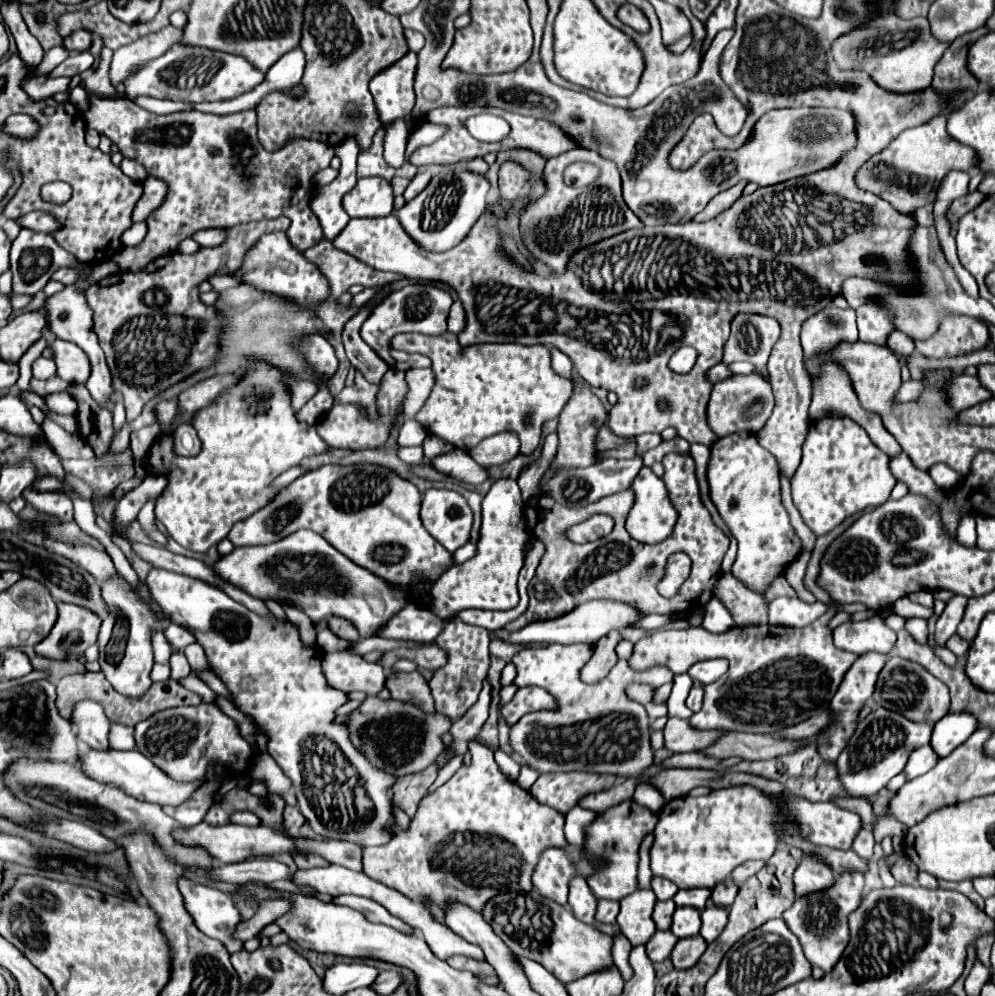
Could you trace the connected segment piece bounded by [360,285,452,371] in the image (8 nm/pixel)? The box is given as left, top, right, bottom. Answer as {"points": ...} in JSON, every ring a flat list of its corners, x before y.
{"points":[[406,285,398,291,392,291,380,305,374,307,372,315,364,321,360,335,362,339,392,367,392,369,412,369,412,367,428,368,431,360,420,354,402,353,390,349,390,341,398,333,414,331,414,333,426,333,426,335,442,335,446,333,446,319,452,305,452,297,448,291,434,287,434,285]]}

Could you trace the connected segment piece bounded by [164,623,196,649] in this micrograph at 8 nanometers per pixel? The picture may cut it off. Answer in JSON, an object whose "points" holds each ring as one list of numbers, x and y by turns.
{"points":[[170,623,170,625,164,629,164,637,168,639,170,645,174,645,174,647,178,647,178,649,184,649,188,643,194,643,194,641,196,641,196,639,190,637,190,633,188,633,184,627,174,625,174,623]]}

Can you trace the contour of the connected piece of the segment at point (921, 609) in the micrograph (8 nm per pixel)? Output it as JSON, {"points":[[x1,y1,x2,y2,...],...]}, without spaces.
{"points":[[907,596,898,599,894,603,893,611,904,618,919,617,927,619,933,614,933,608,911,603]]}

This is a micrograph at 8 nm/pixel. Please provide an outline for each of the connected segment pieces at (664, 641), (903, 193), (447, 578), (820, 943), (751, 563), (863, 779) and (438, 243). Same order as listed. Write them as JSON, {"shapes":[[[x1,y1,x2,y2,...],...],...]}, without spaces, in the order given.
{"shapes":[[[830,603,828,611,816,619,810,627,772,627,772,625,746,625,746,627,732,627,724,633,708,633,702,627,688,627,688,629,668,629,652,633,640,639,634,645,634,653,630,657,630,665,634,669,648,669,656,663,664,663,672,673,686,673,688,669,704,659,726,657,730,661,730,669,722,675,716,683,706,687,704,707,690,717,692,727,696,729,724,729,724,731,748,731,748,733,776,733,780,729,798,725,812,715,820,715,828,709,844,673,848,671,850,663,854,663,856,655,844,653,834,647,832,643,832,629,828,621,836,615,838,607]],[[936,117,926,127,914,127,896,137,888,149,860,169,860,187,890,201,900,213,914,213,920,205,936,201,936,189,950,171,978,169,978,155,972,147,954,141,946,131,946,119]],[[496,479,482,501,482,529,478,553,472,561,454,565,432,587,432,611,440,619,450,619,462,609,512,609,518,603,516,579,524,565,524,549,530,541,530,529,524,519,520,487,514,479]],[[840,875,832,889,796,899,796,903,782,915,790,931,800,939,804,955,814,967,828,973,836,965,836,959,840,959,848,945,848,915,860,905,862,887,864,875]],[[752,433,724,437,712,445,708,483,712,503,738,541,738,557,734,561,732,575,752,591,766,593,770,583,784,575,786,567,802,549,802,541,794,533,788,513,780,501,776,457,760,447]],[[884,707,874,709,864,721,858,723,856,731,852,733,850,741,846,743,844,751,840,753,836,765,840,767,840,779,846,791,852,797,862,795,876,795,880,789,888,785,888,781,902,773,910,753,924,743,930,743,934,723,916,723,906,719,896,711,888,711]],[[444,167,432,175,428,187,420,195,416,195,412,201,406,201,406,205,396,211,396,217,416,243,428,247,428,251,446,251,468,235,472,223,476,223,476,217,480,217,488,205,488,191,490,181,486,175,478,175,468,169]]]}

